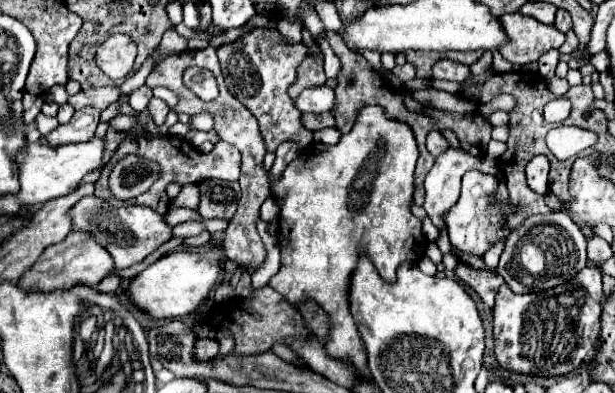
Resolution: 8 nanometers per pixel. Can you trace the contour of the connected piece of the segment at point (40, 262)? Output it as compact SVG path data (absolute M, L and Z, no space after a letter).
M73 231L61 243L47 247L37 259L37 263L31 269L27 269L25 275L21 275L17 285L27 293L71 289L75 285L95 287L103 277L107 277L111 269L113 269L113 257L107 255L107 251L101 245L97 245L95 239L89 239L89 235Z

